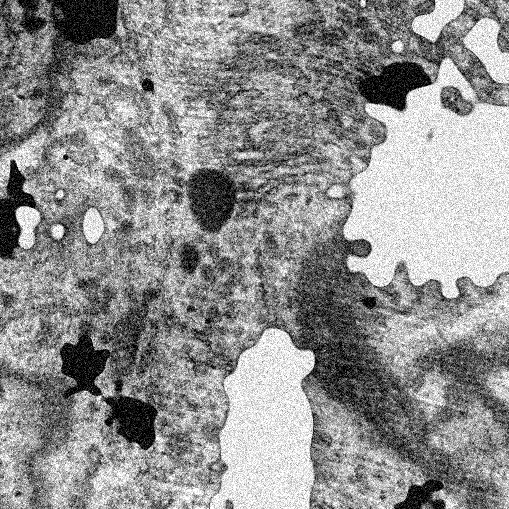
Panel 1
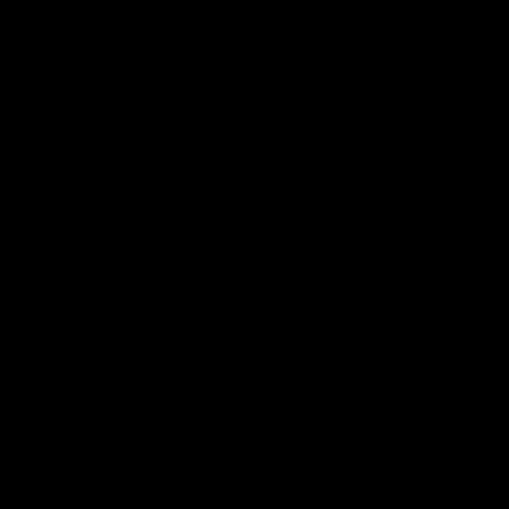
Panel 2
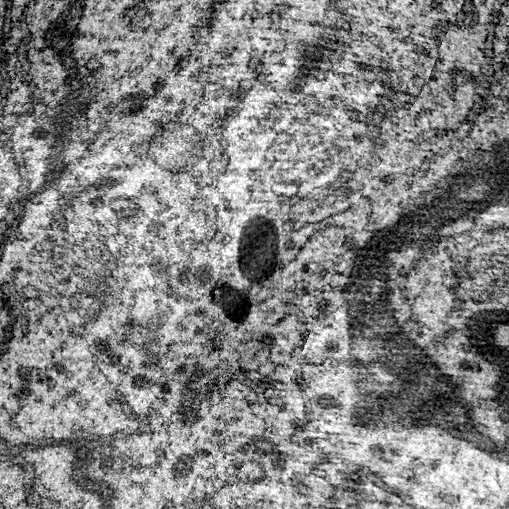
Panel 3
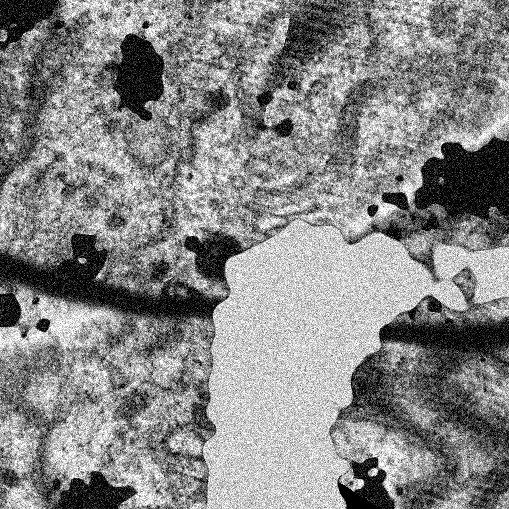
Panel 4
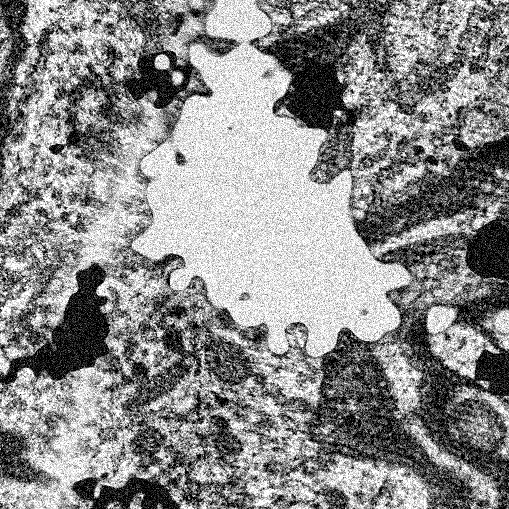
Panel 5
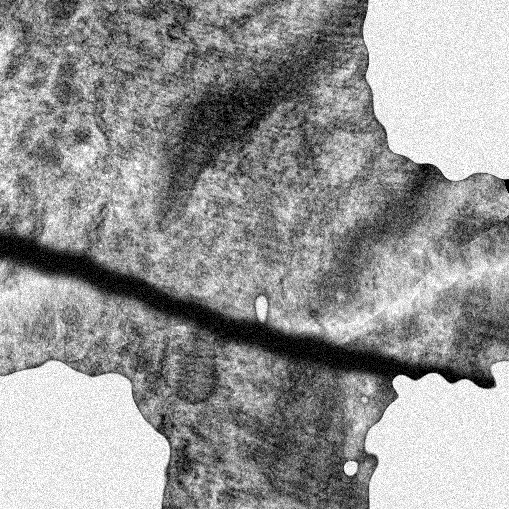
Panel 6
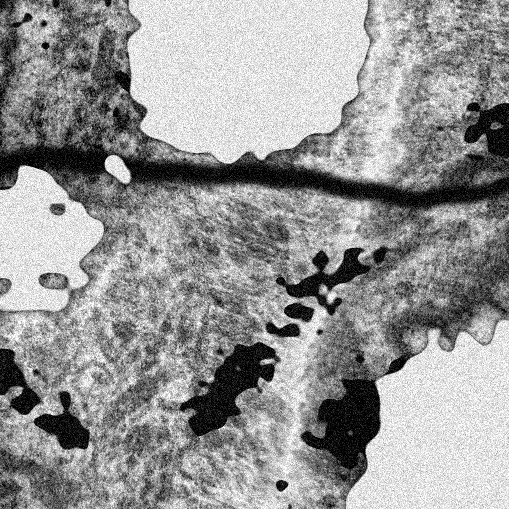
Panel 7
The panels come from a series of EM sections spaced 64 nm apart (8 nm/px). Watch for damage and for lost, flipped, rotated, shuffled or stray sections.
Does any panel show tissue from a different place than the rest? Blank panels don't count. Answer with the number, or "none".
none

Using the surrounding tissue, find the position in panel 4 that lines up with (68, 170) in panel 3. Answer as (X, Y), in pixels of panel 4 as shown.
(49, 144)

